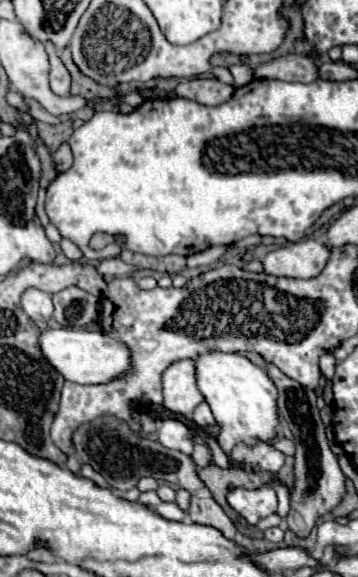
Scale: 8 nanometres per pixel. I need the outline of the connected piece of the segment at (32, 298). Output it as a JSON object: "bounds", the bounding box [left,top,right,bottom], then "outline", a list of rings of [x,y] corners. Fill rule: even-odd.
{"bounds":[20,287,52,323],"outline":[[[30,287],[22,293],[20,303],[22,303],[24,313],[36,323],[48,321],[52,317],[52,295],[46,291]]]}

